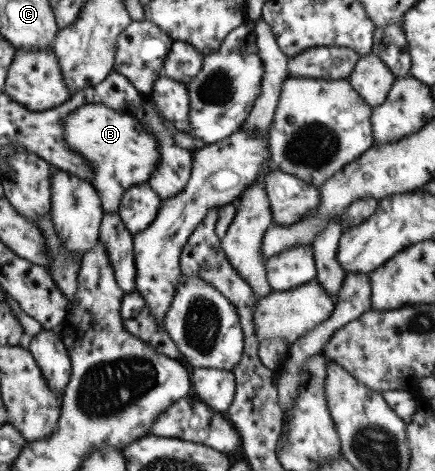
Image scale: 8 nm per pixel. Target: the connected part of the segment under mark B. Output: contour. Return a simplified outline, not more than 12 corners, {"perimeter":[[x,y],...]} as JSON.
{"perimeter":[[104,104],[62,121],[94,166],[101,208],[148,183],[160,150],[141,122]]}

